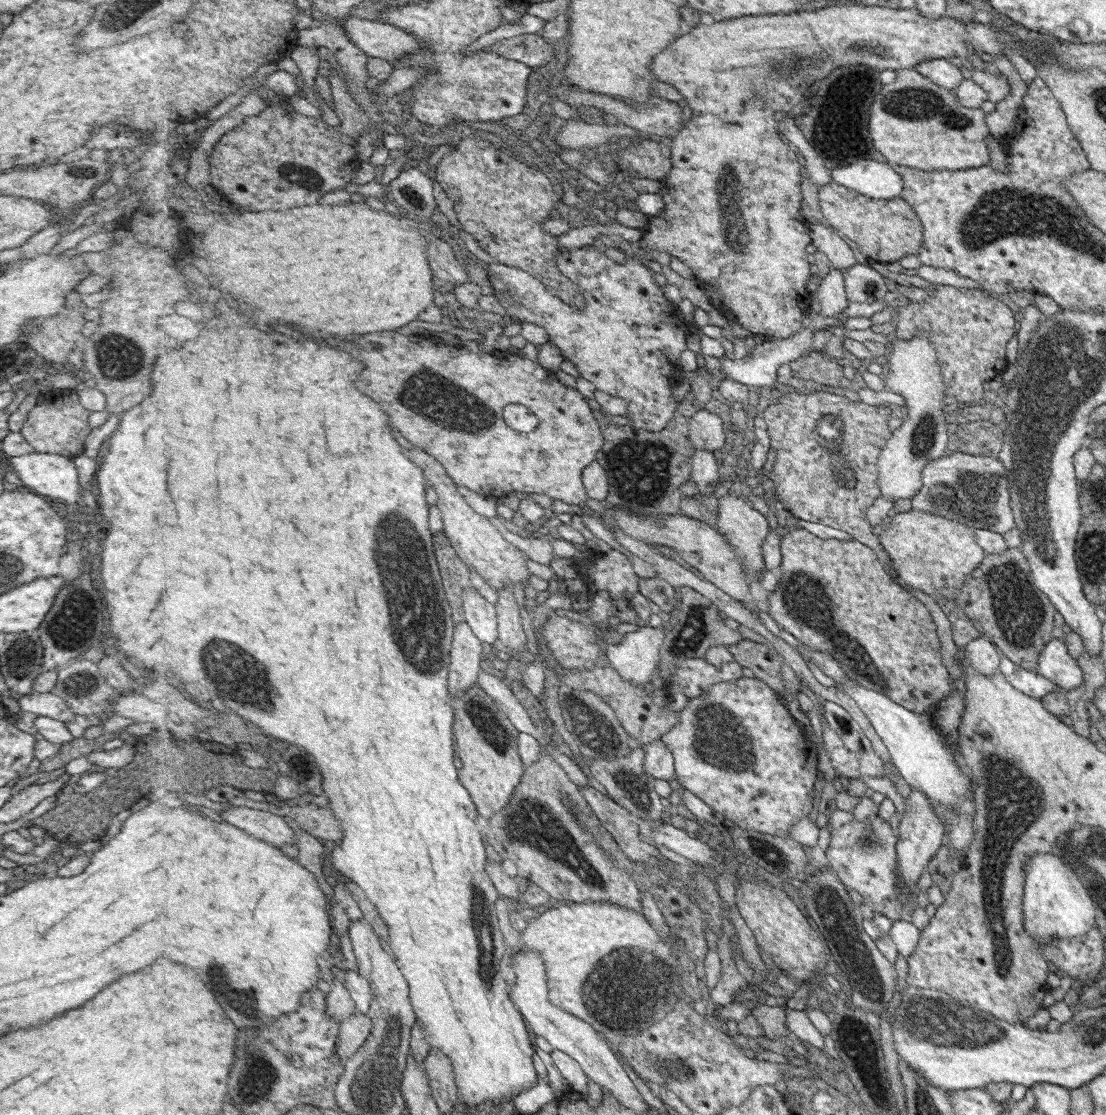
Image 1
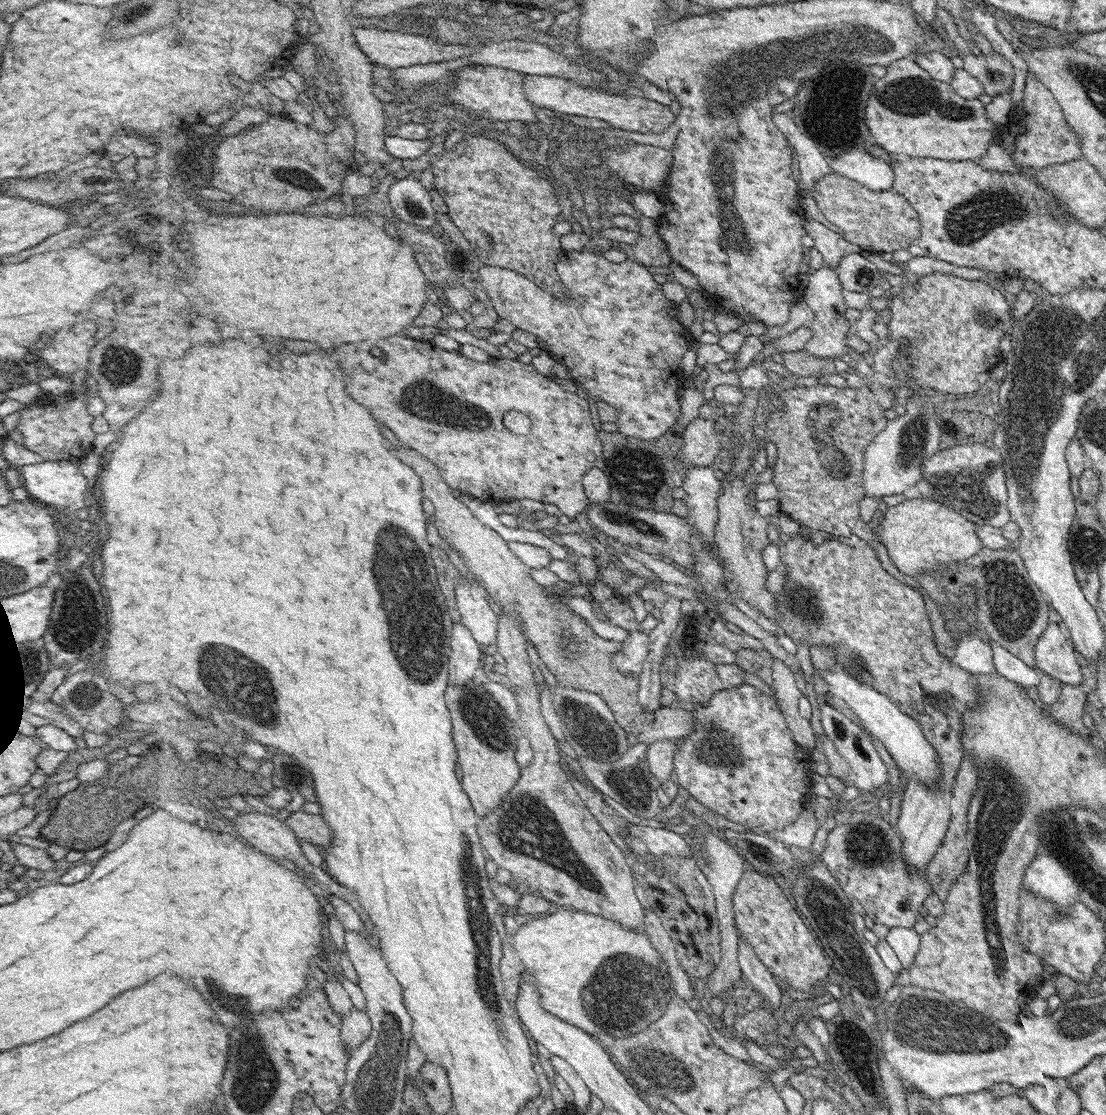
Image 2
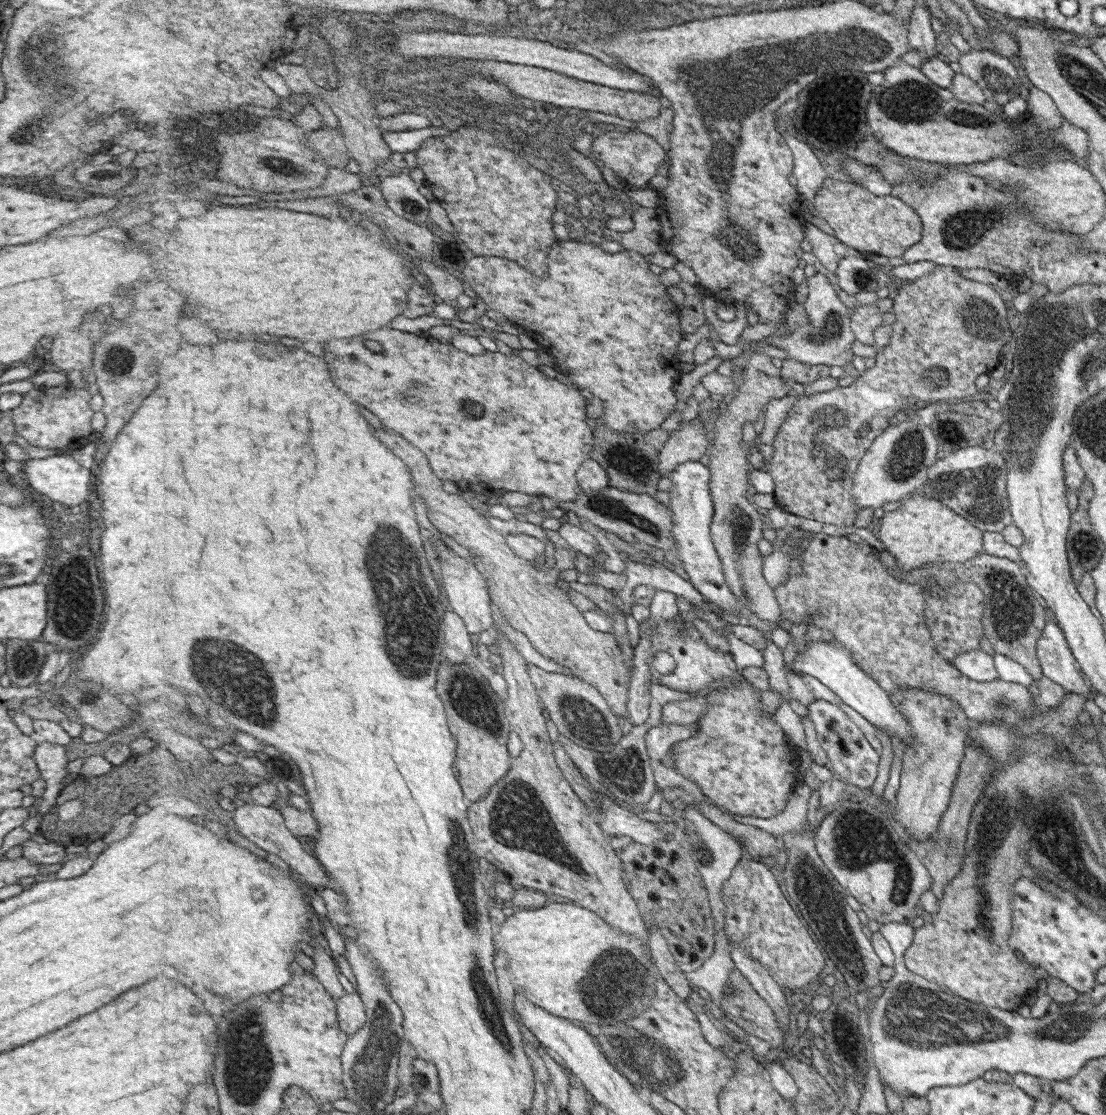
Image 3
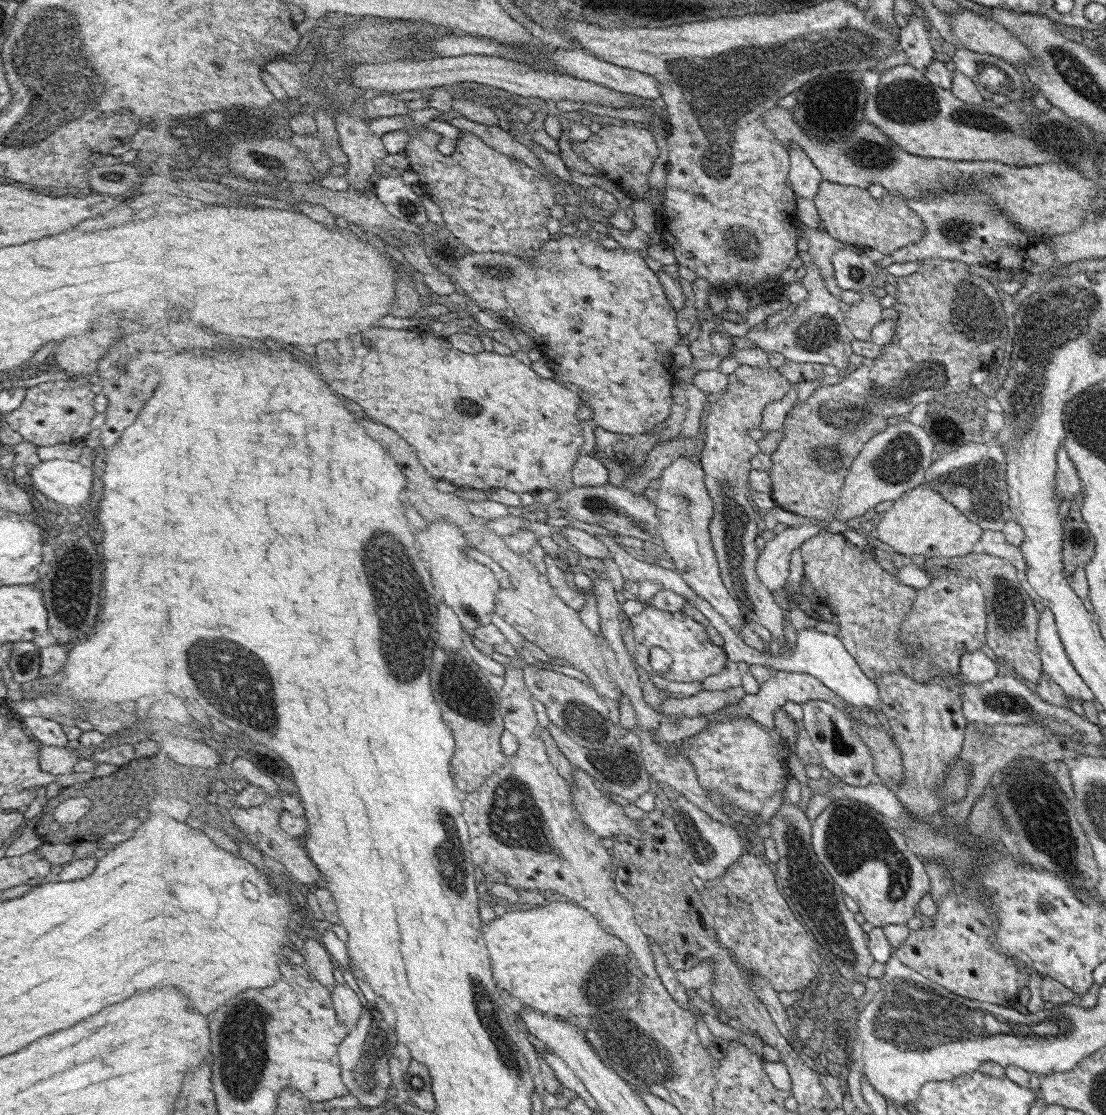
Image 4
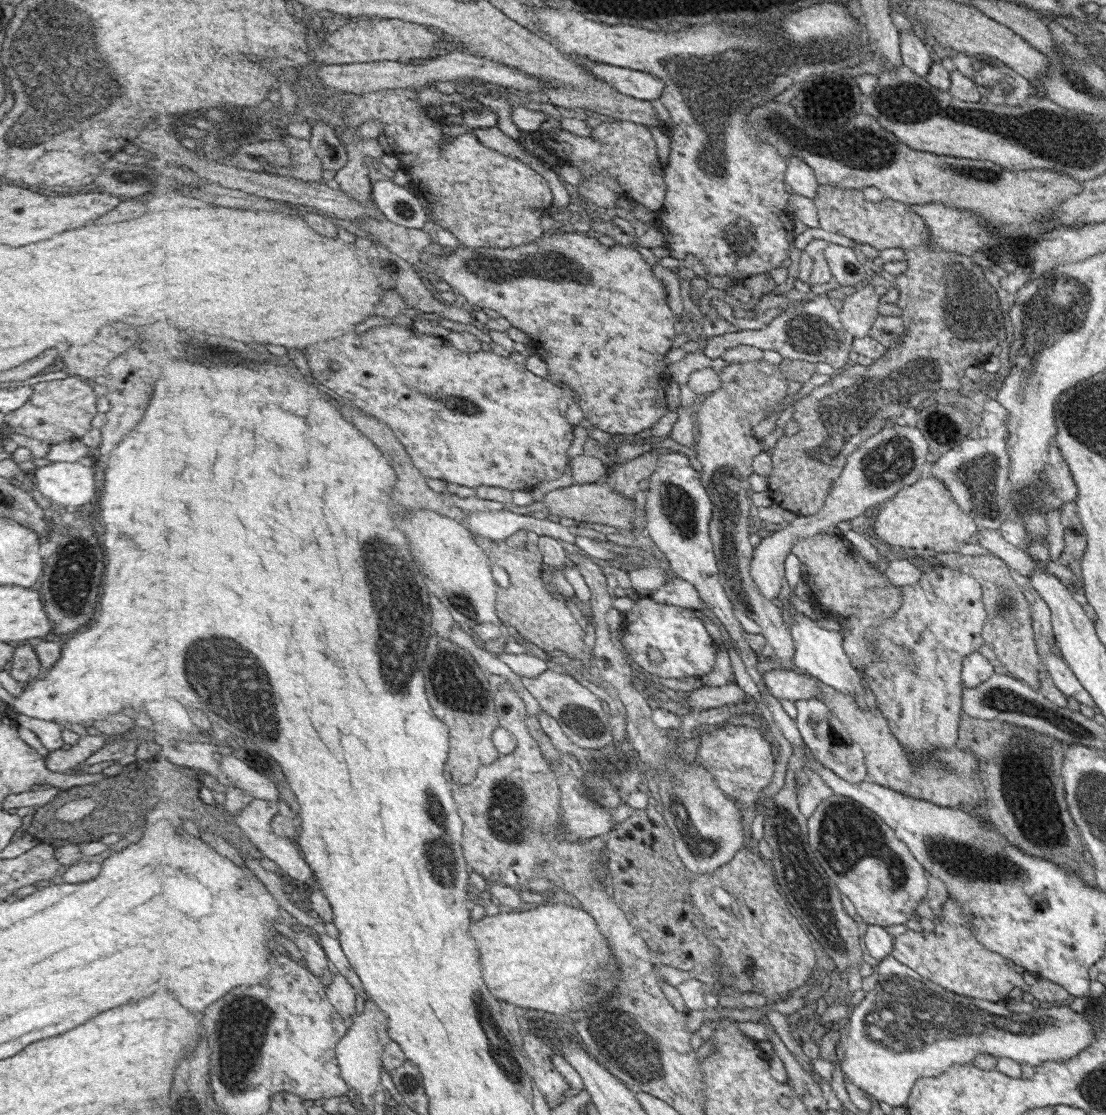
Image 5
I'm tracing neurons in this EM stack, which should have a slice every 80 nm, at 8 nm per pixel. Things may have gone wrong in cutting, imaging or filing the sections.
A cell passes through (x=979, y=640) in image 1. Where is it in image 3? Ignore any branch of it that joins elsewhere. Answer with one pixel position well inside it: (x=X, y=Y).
(x=977, y=665)

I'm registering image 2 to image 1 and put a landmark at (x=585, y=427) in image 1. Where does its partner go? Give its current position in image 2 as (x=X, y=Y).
(x=588, y=434)

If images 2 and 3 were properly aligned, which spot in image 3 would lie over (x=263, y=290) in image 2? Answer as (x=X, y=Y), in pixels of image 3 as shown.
(x=260, y=283)

